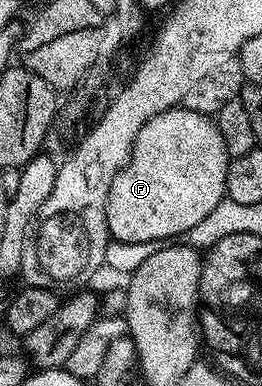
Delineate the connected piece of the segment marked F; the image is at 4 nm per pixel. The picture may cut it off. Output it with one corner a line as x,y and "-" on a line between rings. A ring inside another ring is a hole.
182,106
157,114
137,134
131,161
113,178
107,203
111,240
127,243
179,238
208,217
227,191
229,157
214,119

